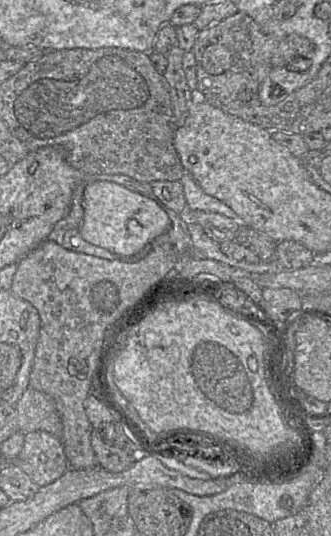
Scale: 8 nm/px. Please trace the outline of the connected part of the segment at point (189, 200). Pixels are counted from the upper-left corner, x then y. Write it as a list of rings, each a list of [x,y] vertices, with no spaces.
[[[188,173],[180,178],[186,199],[187,211],[204,211],[218,213],[235,221],[239,228],[243,224],[241,218],[226,204],[218,199],[207,195]]]

